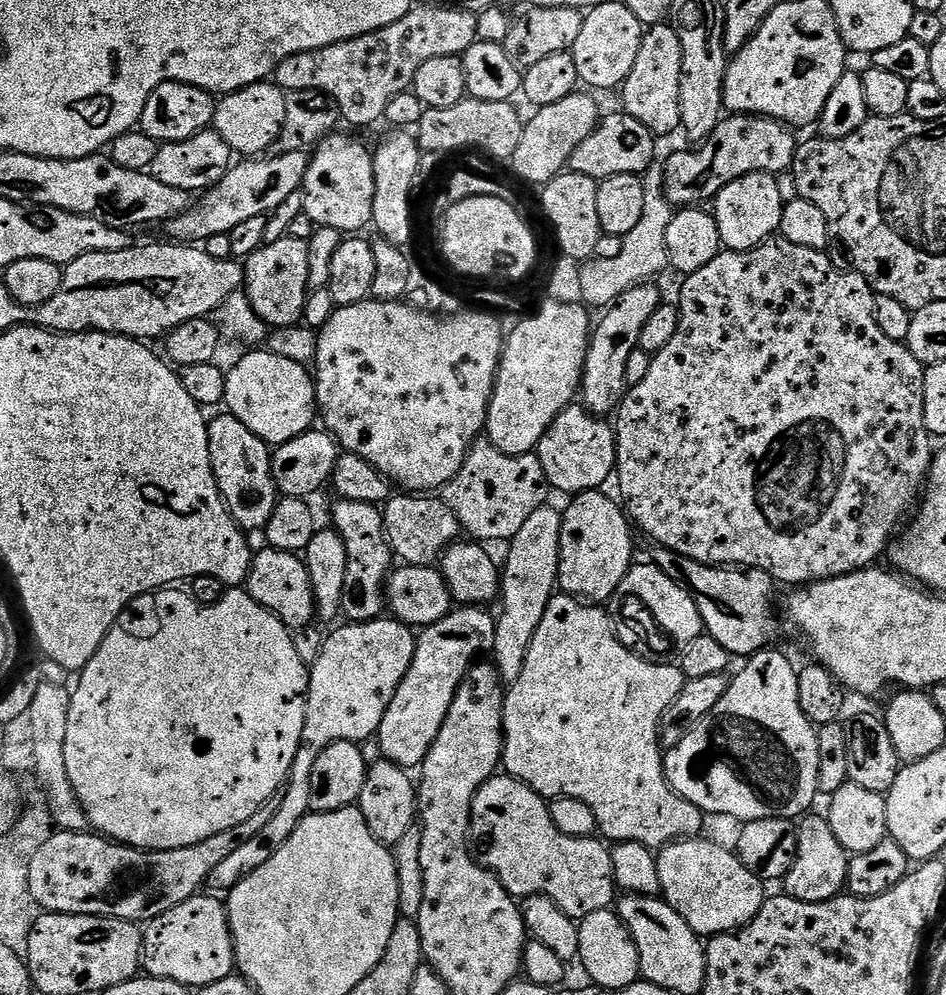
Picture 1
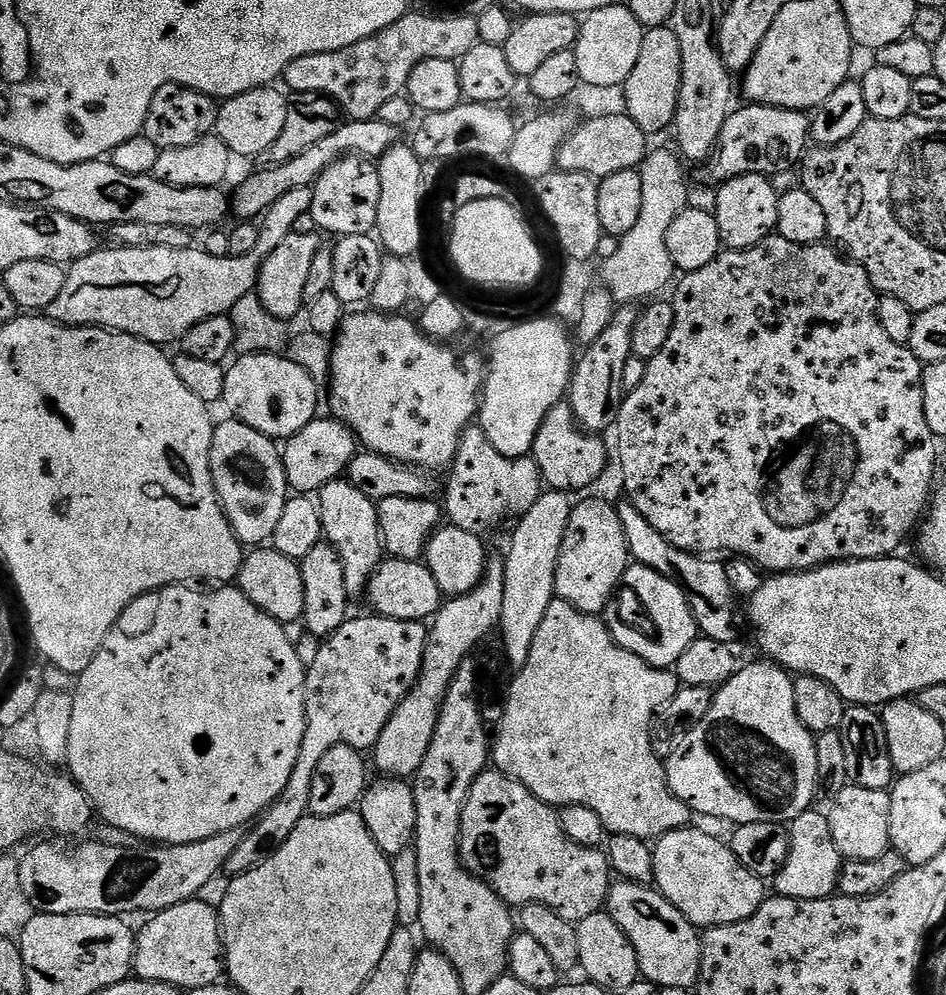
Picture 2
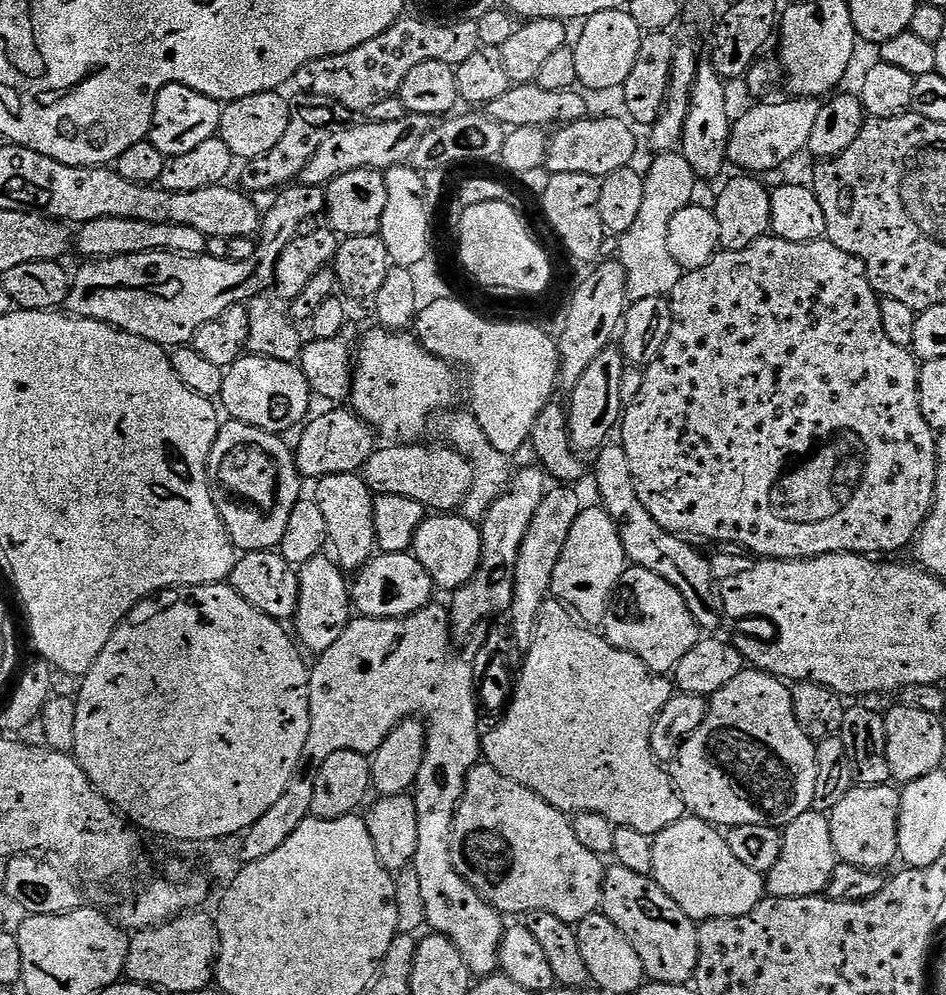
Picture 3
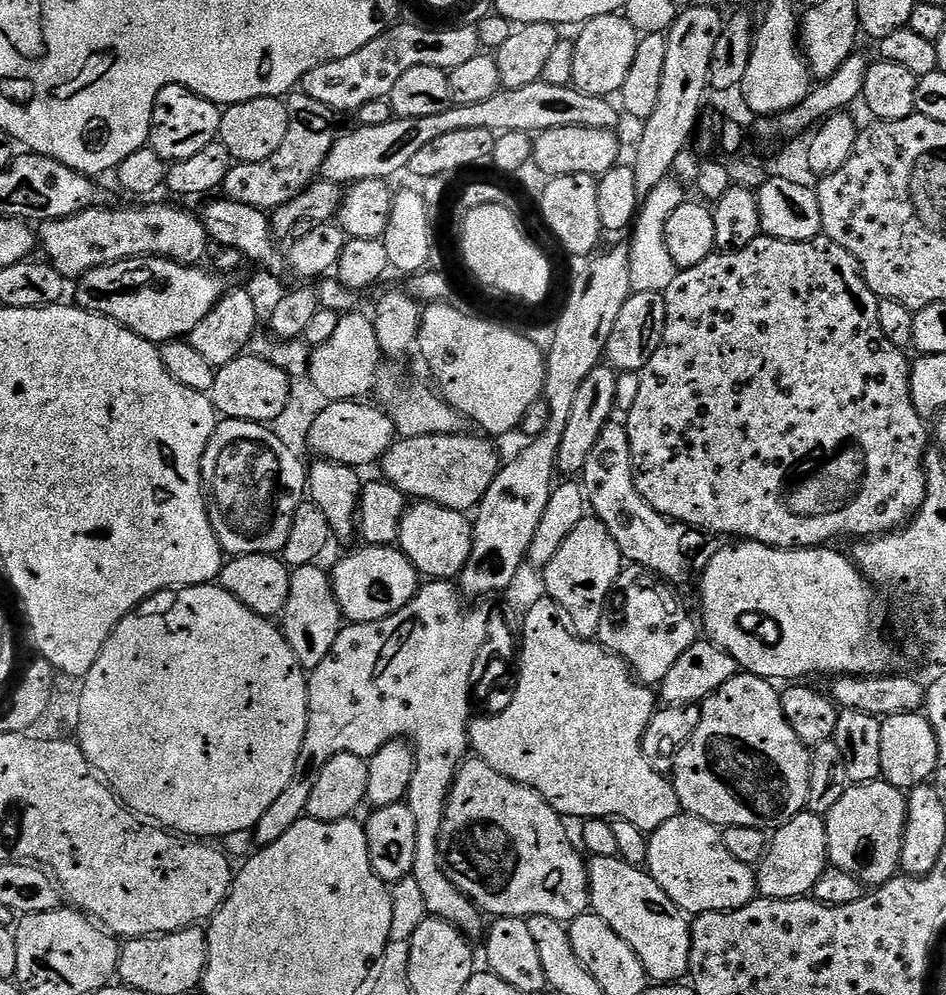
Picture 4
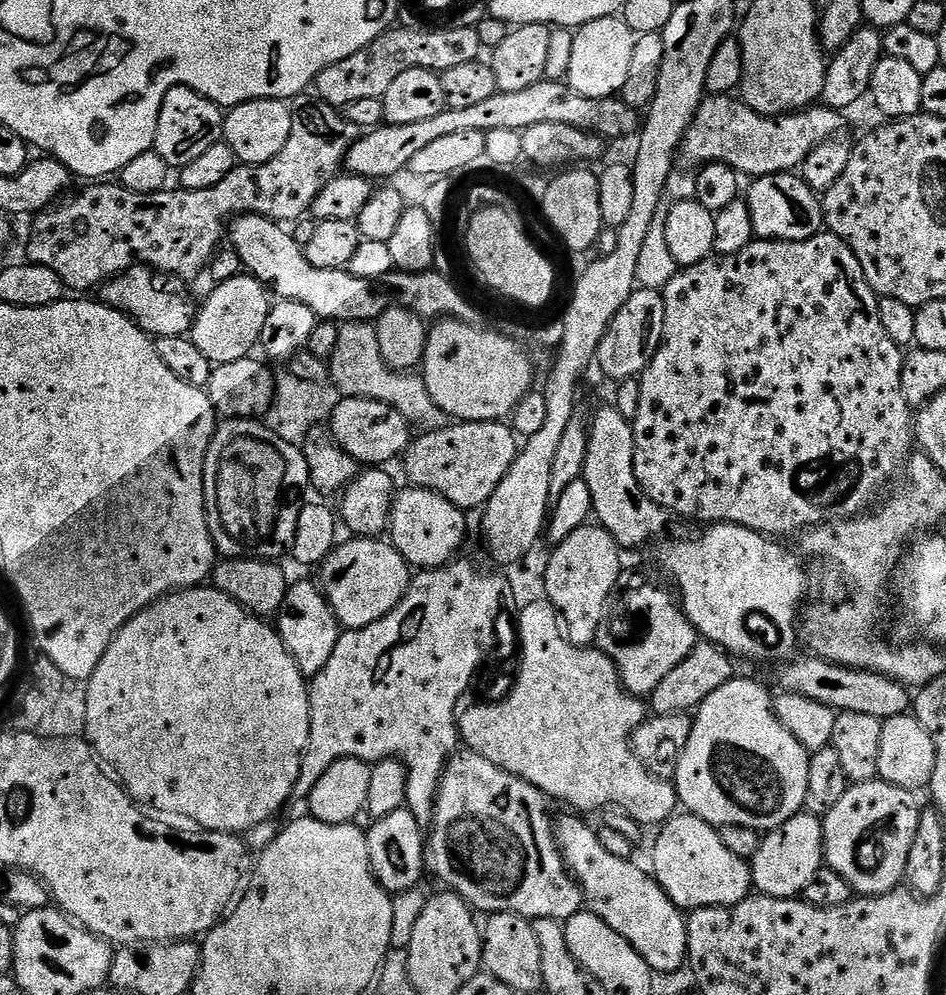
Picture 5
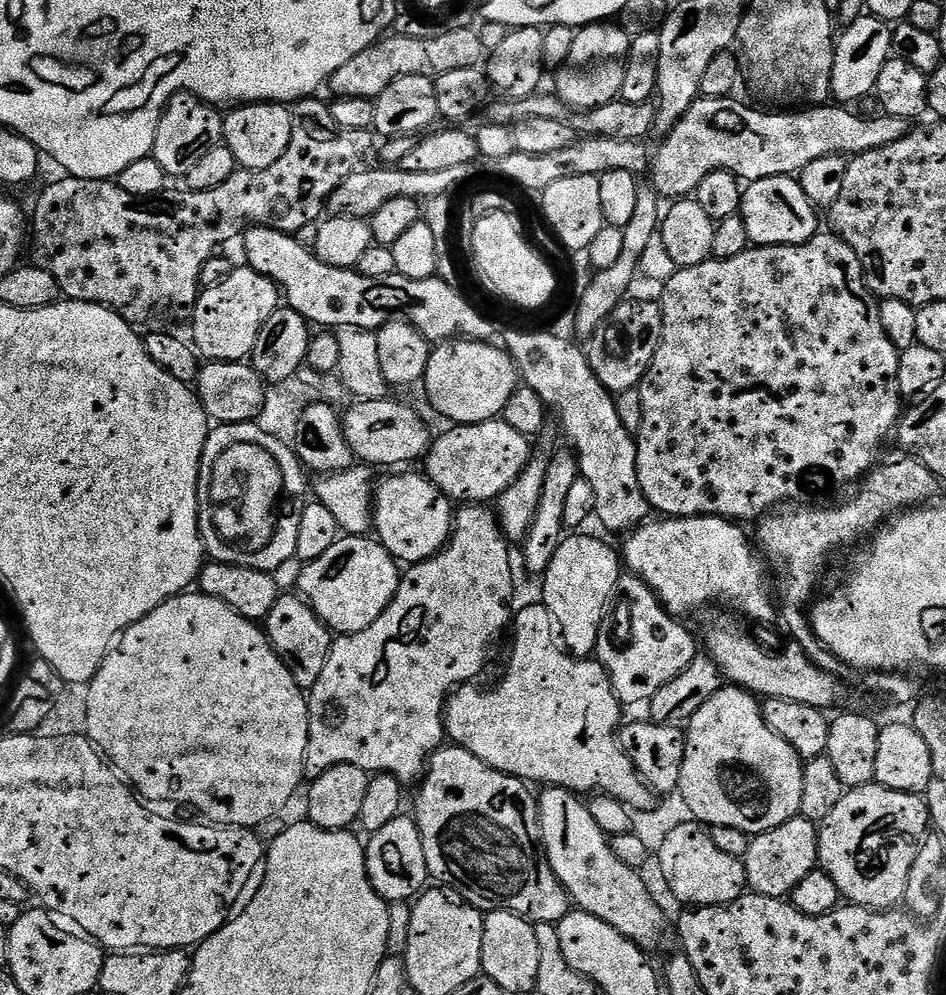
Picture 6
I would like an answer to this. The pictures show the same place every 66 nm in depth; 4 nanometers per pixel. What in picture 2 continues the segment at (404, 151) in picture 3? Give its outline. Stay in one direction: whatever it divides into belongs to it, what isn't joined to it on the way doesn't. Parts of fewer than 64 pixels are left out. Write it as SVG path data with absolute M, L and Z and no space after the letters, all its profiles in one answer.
M373 118L370 120L348 120L341 123L334 134L322 138L322 142L314 142L310 150L298 154L298 158L290 158L290 162L275 166L264 166L261 172L248 176L240 184L240 189L234 196L234 212L240 215L239 219L244 222L252 222L263 217L282 194L299 188L311 188L316 180L335 160L349 154L363 156L365 158L382 157L388 150L398 143L398 130L394 126L388 126L385 122Z

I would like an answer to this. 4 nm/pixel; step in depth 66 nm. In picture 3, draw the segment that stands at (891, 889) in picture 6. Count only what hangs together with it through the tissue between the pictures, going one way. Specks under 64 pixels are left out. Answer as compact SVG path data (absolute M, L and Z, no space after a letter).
M891 783L853 786L830 814L830 834L834 838L837 857L845 864L862 866L866 870L878 872L887 869L887 864L897 859L899 809L900 794Z

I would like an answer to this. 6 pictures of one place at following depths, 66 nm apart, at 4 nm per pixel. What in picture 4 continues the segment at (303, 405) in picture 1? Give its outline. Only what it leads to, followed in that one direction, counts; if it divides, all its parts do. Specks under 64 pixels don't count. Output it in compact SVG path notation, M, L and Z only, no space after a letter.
M245 354L218 369L210 393L212 405L221 417L268 426L286 411L292 383L287 373L264 360L263 356Z

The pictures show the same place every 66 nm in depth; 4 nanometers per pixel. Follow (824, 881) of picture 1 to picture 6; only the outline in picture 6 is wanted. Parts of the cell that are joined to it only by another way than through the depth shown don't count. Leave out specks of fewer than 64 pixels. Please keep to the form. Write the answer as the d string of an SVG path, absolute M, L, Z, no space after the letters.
M799 814L782 822L782 826L774 826L774 830L755 833L749 839L743 858L747 887L757 896L791 897L794 886L798 886L798 882L802 882L802 878L806 878L806 874L810 874L818 866L819 841L817 821L807 820Z

